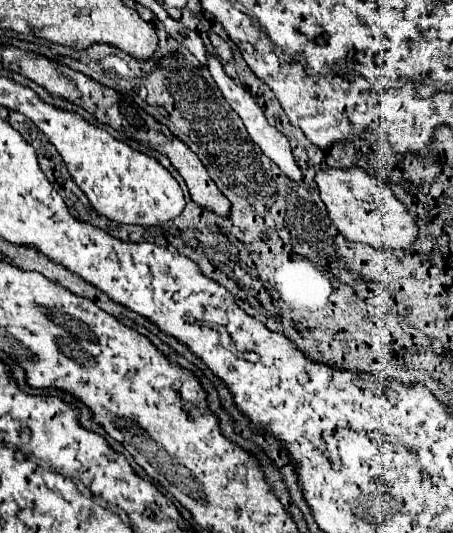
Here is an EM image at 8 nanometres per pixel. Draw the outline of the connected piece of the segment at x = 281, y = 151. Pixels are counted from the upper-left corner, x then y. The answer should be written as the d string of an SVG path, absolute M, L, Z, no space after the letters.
M209 56L209 72L211 72L211 76L213 76L213 80L217 82L217 86L219 86L219 90L221 90L221 94L223 94L223 98L231 104L231 108L241 116L241 120L243 120L243 124L247 126L247 132L249 132L249 136L251 136L251 140L293 180L293 182L297 182L297 184L303 184L303 174L301 174L301 170L299 170L299 166L295 164L295 158L293 158L293 152L291 152L291 146L289 146L289 140L275 128L275 126L271 126L269 122L267 122L267 118L265 118L265 114L263 114L263 110L261 110L261 106L255 102L255 98L245 90L245 88L241 88L239 84L235 84L227 74L225 74L225 70L223 70L223 66L221 66L221 62L217 60L217 58L213 58L213 56Z

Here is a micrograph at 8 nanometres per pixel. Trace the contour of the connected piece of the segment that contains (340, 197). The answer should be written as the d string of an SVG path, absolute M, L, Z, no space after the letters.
M361 168L349 170L321 170L315 176L315 182L321 192L321 200L327 206L331 222L339 228L339 232L351 240L369 244L379 250L397 250L411 248L417 238L417 224L409 216L407 208L393 196L391 188L383 188L373 176L367 176Z

